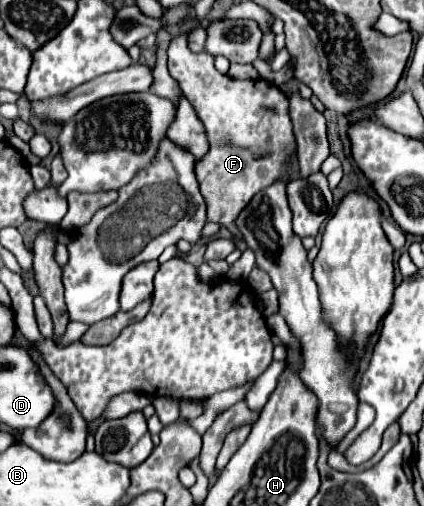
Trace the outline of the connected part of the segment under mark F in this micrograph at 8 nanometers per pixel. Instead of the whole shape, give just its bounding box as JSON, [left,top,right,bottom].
[168,33,298,241]

